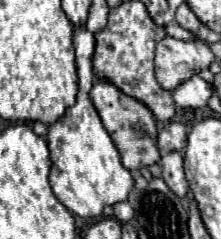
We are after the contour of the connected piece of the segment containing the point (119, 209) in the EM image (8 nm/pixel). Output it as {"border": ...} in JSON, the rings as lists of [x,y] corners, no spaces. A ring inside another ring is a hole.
{"border":[[[120,202],[113,206],[114,216],[118,221],[127,223],[134,218],[135,211],[128,202]]]}

